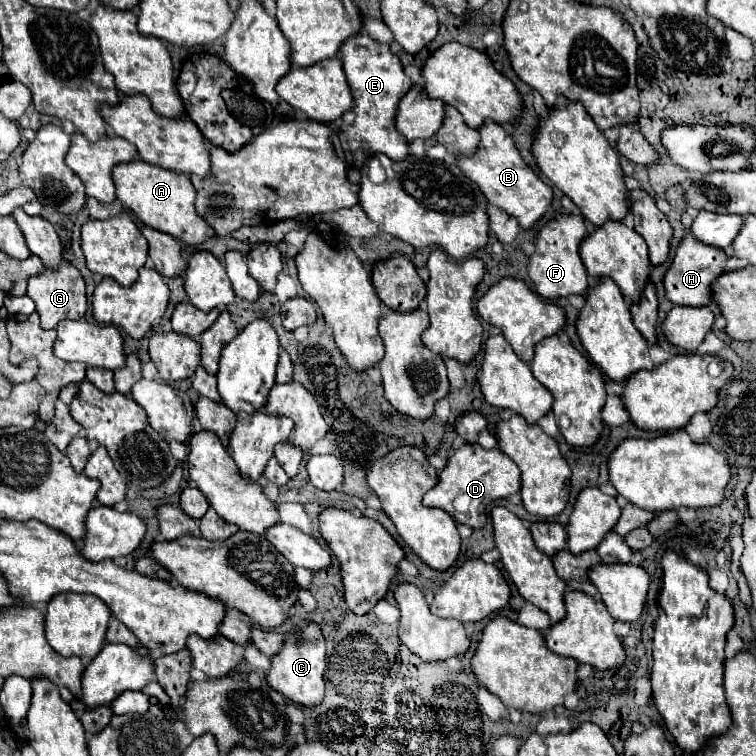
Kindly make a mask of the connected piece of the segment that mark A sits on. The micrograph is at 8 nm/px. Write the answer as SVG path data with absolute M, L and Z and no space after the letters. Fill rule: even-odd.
M134 161L116 165L112 177L116 185L116 197L122 201L124 209L132 211L146 227L168 233L190 247L198 247L214 237L214 229L194 209L196 189L188 175L178 175L144 161Z

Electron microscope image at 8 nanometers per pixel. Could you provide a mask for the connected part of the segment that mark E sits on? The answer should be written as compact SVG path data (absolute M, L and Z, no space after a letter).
M354 35L342 47L342 67L352 87L354 105L344 113L340 125L340 141L346 153L348 167L354 171L362 171L364 163L378 153L388 155L392 161L402 161L410 155L408 141L400 137L396 129L396 105L412 87L412 81L406 77L400 59L390 51L386 43L374 41L368 35Z

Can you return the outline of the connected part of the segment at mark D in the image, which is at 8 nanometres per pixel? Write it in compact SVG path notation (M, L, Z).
M468 443L456 449L456 453L448 459L446 469L438 477L438 485L424 495L424 505L444 509L458 519L458 523L472 529L482 529L486 525L488 507L496 499L506 499L520 491L520 469L512 463L512 459L500 449L488 451L478 443Z

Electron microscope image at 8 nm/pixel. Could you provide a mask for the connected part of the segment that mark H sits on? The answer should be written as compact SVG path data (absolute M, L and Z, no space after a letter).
M686 233L684 241L676 249L672 267L664 275L666 297L674 305L710 305L712 281L722 273L726 273L726 261L728 261L728 255L722 249L716 249L712 245L700 245L700 241L694 241L692 233Z

